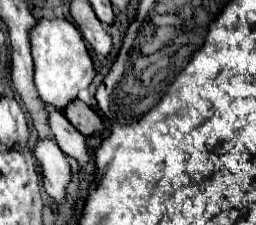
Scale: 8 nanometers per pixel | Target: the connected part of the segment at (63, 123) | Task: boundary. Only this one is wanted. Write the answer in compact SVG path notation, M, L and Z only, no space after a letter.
M46 103L46 111L48 111L48 125L50 125L48 129L50 129L54 141L58 143L58 147L60 147L66 155L78 159L80 163L86 163L86 161L88 161L88 155L86 155L84 135L78 133L78 131L70 125L70 121L68 121L62 113L56 111L56 107L52 107L52 105Z

